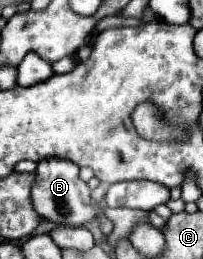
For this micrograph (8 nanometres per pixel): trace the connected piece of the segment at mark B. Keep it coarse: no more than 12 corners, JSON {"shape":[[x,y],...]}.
{"shape":[[69,159],[37,163],[33,209],[83,227],[101,213]]}

